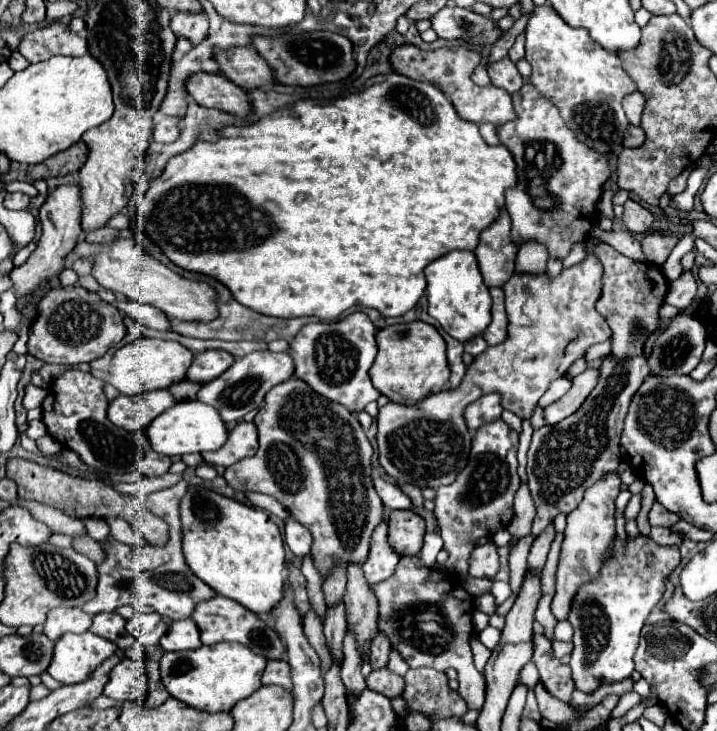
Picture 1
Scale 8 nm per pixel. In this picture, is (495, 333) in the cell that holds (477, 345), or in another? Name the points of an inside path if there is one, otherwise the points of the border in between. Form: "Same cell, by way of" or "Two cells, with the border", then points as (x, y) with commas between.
Two cells, with the border (482, 335), (482, 338), (486, 340), (489, 347)

